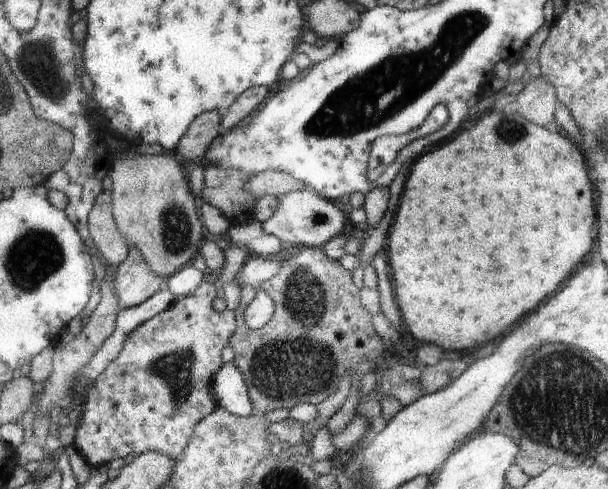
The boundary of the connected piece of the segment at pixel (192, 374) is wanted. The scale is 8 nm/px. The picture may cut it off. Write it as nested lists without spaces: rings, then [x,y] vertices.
[[[202,282],[202,285],[197,289],[195,294],[189,296],[177,297],[173,306],[154,316],[151,320],[145,322],[141,326],[138,326],[130,335],[127,335],[120,355],[107,367],[107,370],[103,374],[99,375],[97,380],[94,380],[91,385],[88,386],[85,392],[85,398],[83,398],[83,420],[78,426],[77,436],[75,437],[75,446],[77,450],[87,459],[87,462],[93,466],[108,465],[111,460],[115,458],[129,458],[131,454],[134,456],[142,455],[149,451],[157,451],[167,453],[170,457],[173,457],[177,462],[185,460],[186,448],[191,442],[191,437],[194,435],[195,427],[212,412],[215,412],[219,404],[214,399],[212,389],[214,388],[214,376],[223,368],[223,350],[225,346],[230,346],[230,340],[234,336],[235,331],[238,330],[238,322],[236,320],[236,314],[234,311],[225,309],[224,311],[217,312],[213,308],[213,302],[217,298],[217,288],[211,282]]]

